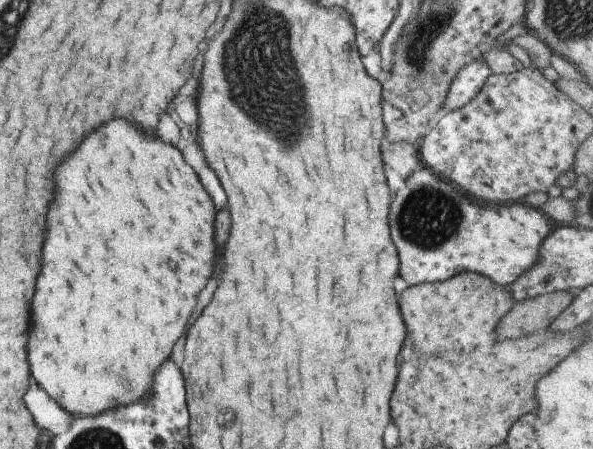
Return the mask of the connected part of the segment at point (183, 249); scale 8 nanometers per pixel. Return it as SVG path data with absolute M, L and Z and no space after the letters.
M110 121L88 135L80 147L64 159L54 173L56 195L48 209L46 235L42 247L42 269L36 279L32 311L30 311L30 337L28 337L28 365L36 383L54 399L64 411L72 415L100 415L114 407L129 406L146 396L151 389L154 371L170 357L172 345L186 331L188 319L196 307L196 297L208 283L218 261L214 245L214 207L206 191L202 189L194 171L182 161L182 155L154 137L146 137L126 121Z

